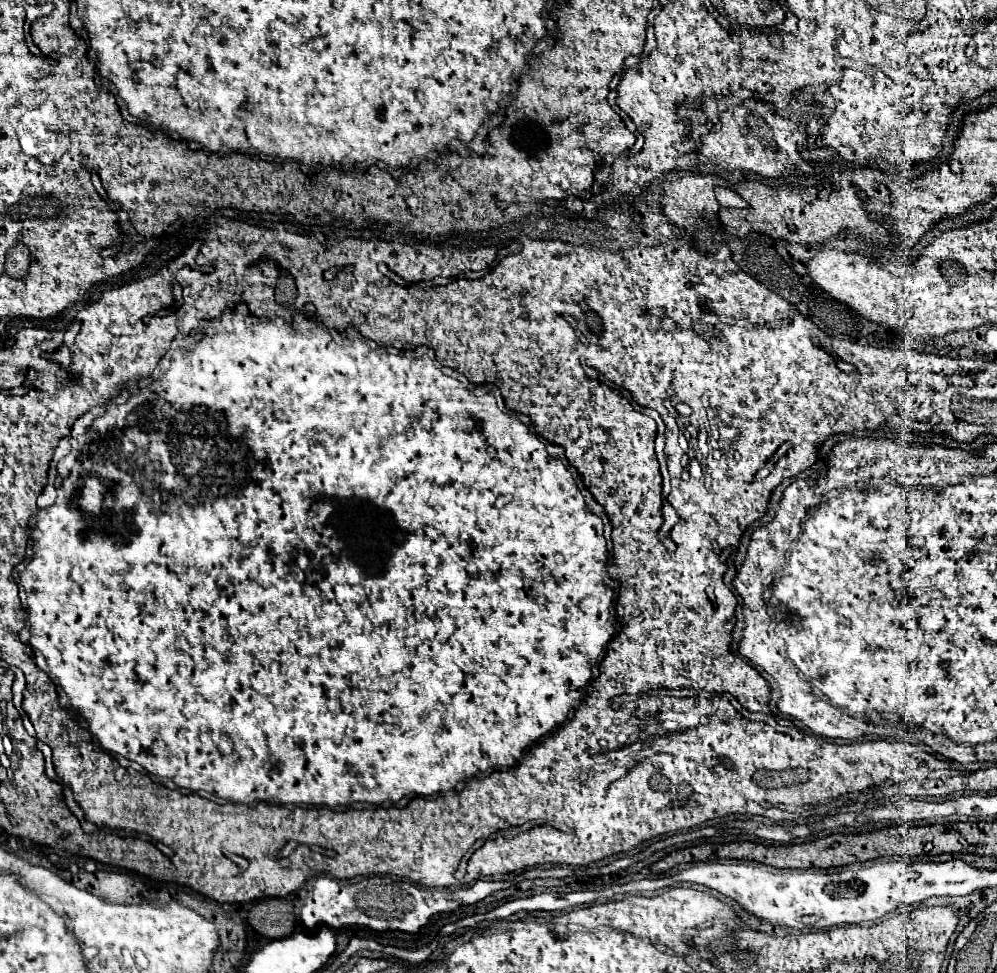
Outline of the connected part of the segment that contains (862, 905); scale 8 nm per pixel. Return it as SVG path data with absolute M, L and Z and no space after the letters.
M878 859L872 865L848 865L834 873L812 873L812 871L768 873L754 863L704 863L692 869L684 869L670 879L638 881L634 887L636 891L656 891L662 887L670 887L678 881L700 883L710 889L716 889L736 899L742 907L746 907L760 919L766 919L776 925L788 925L794 929L802 927L836 929L846 925L880 923L882 919L894 917L894 907L914 905L924 899L928 901L940 899L938 903L933 900L934 904L928 907L948 907L945 905L945 898L968 895L980 889L980 869L974 869L960 859L952 859L946 863L910 863L910 865L894 859L892 861Z

